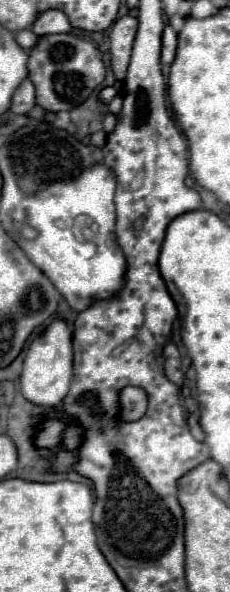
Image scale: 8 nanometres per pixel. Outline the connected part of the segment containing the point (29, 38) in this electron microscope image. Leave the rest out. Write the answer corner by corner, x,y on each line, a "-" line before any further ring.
20,30
20,32
16,32
16,42
20,46
24,46
26,50
30,50
32,44
36,44
36,40
38,40
38,36
32,30

